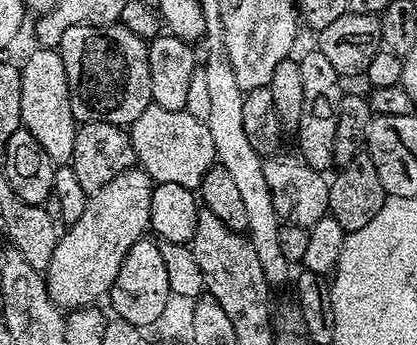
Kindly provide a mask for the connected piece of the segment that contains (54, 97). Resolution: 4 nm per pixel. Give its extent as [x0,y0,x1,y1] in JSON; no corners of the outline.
[20,46,78,166]

